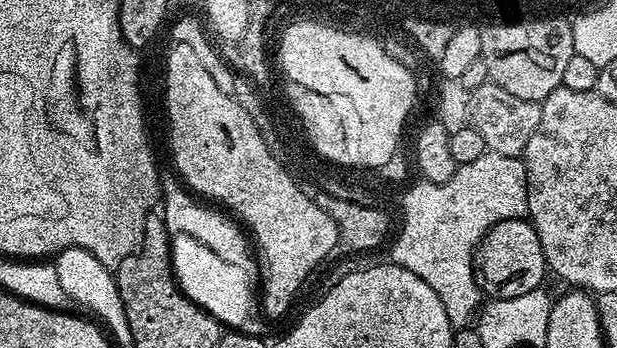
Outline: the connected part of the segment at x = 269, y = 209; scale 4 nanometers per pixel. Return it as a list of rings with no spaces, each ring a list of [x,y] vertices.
[[[172,43],[170,47],[171,49],[167,52],[167,120],[171,123],[171,156],[175,159],[175,168],[180,172],[178,175],[181,177],[182,183],[186,185],[192,193],[198,194],[208,201],[218,202],[249,233],[250,239],[253,241],[253,251],[259,261],[258,279],[260,281],[263,280],[263,294],[261,290],[262,313],[267,318],[283,316],[290,310],[291,303],[294,302],[295,295],[299,292],[299,287],[307,280],[307,275],[309,275],[330,252],[332,254],[336,251],[338,228],[332,228],[334,220],[328,217],[325,210],[315,208],[314,204],[308,203],[303,196],[299,195],[298,188],[295,188],[295,186],[291,184],[291,180],[283,175],[278,164],[275,164],[275,160],[273,160],[271,156],[268,156],[267,150],[263,146],[263,141],[259,140],[259,136],[254,134],[254,128],[251,127],[253,118],[250,117],[246,109],[239,105],[238,101],[235,100],[235,97],[232,96],[232,93],[228,91],[226,87],[223,89],[222,86],[215,81],[214,74],[207,69],[206,62],[208,61],[200,55],[199,50],[194,49],[191,45],[181,45],[178,43]]]

